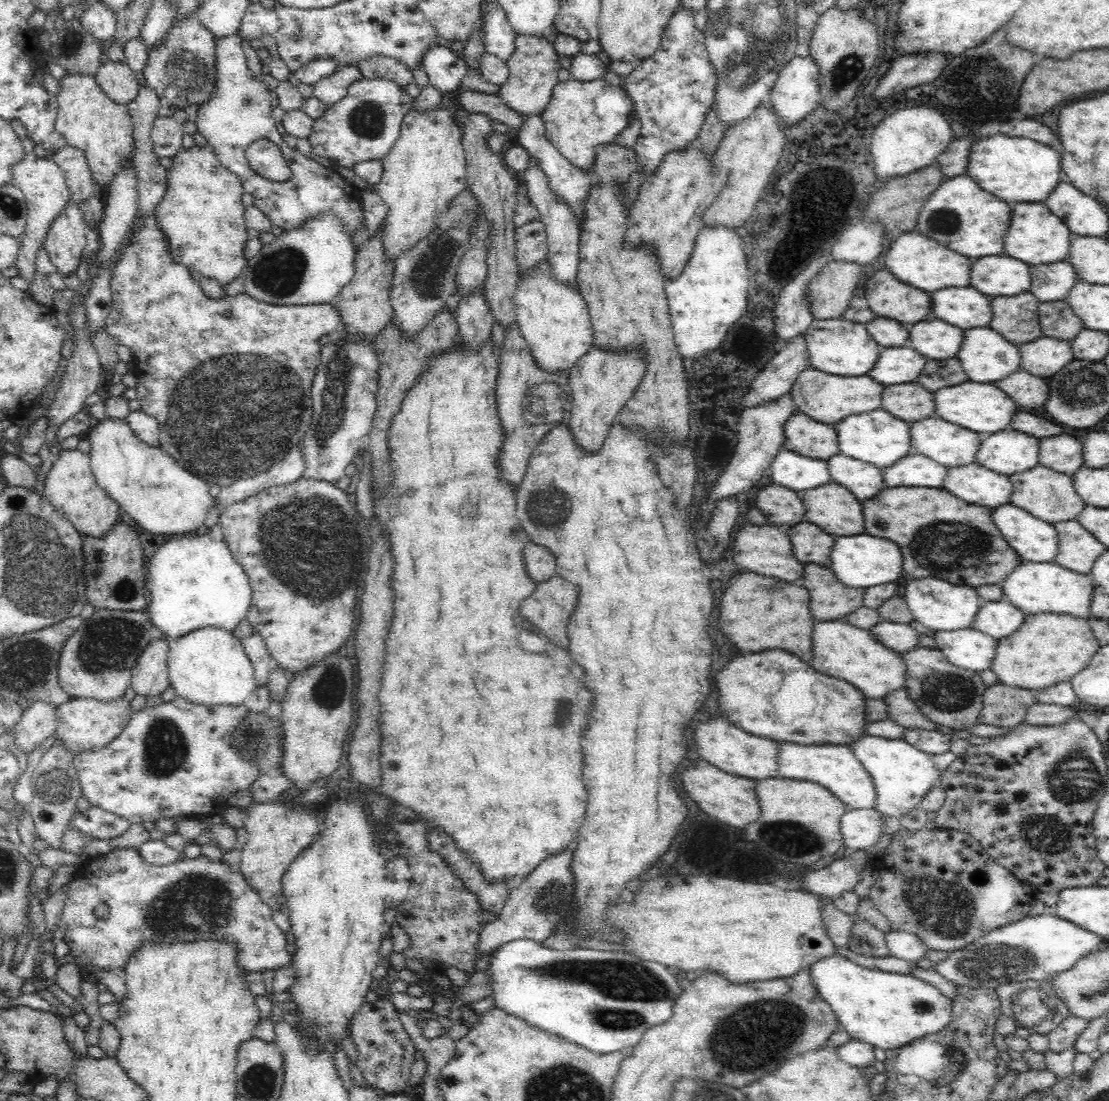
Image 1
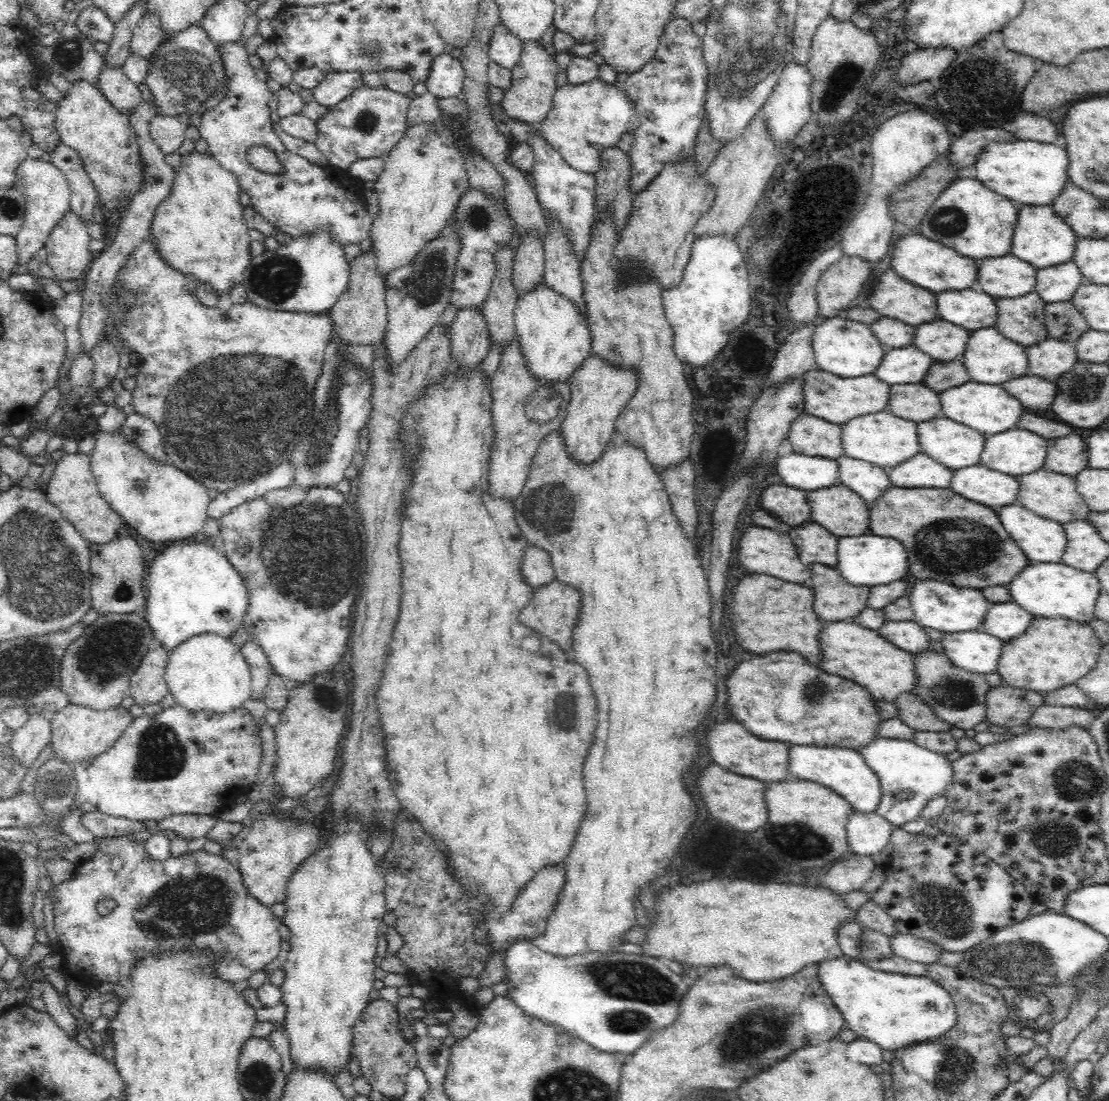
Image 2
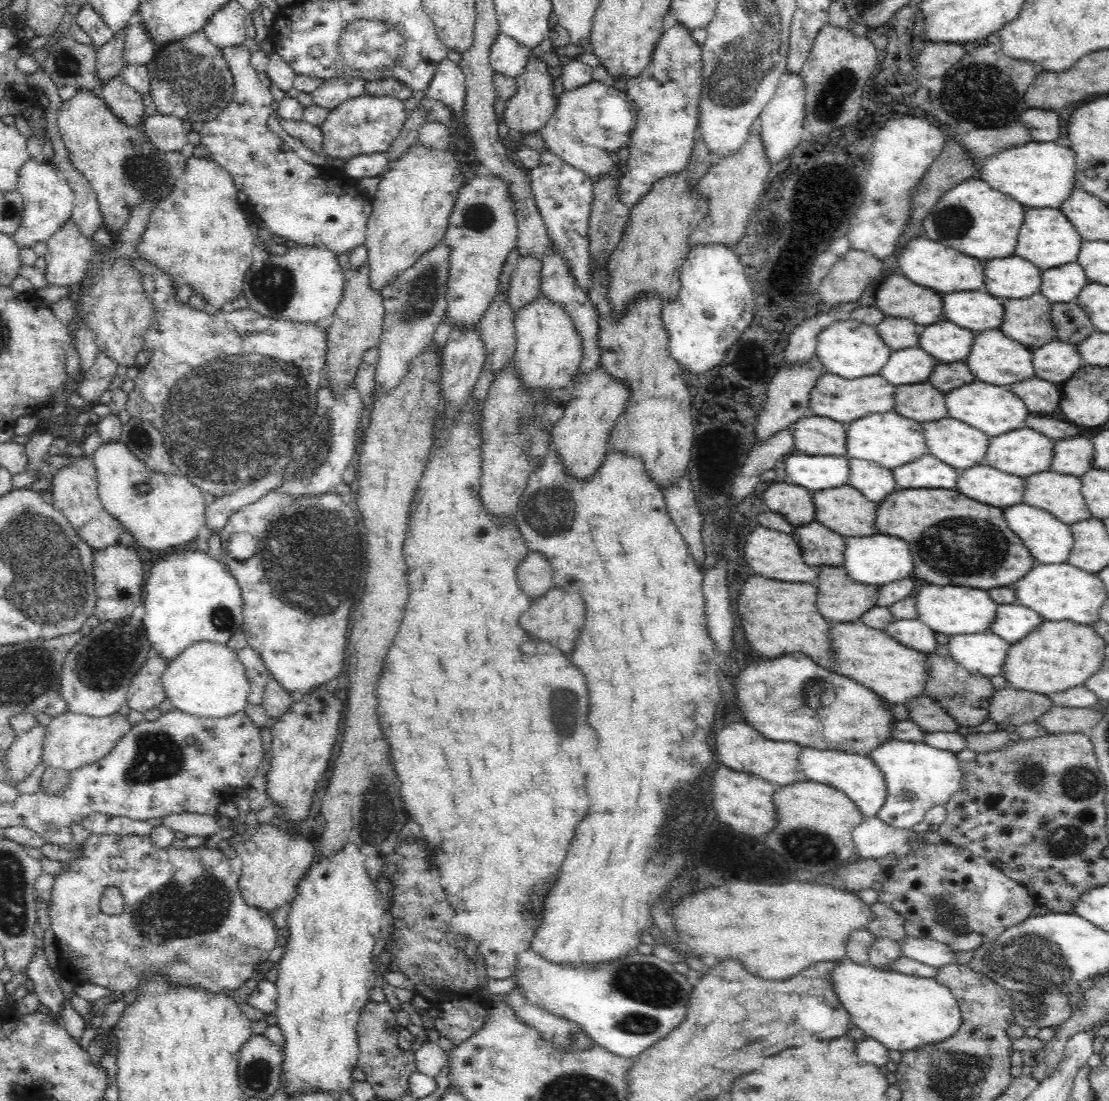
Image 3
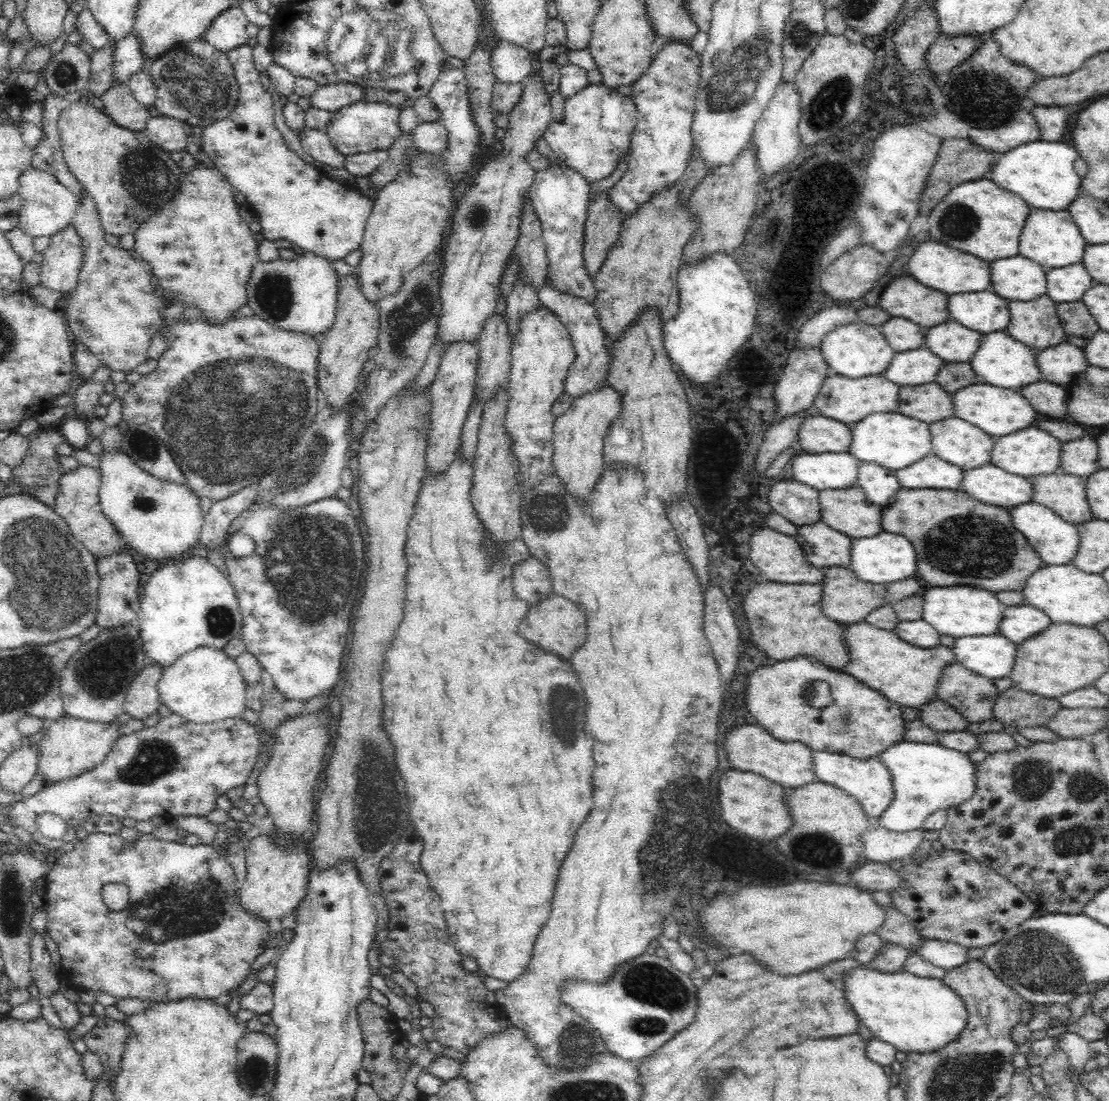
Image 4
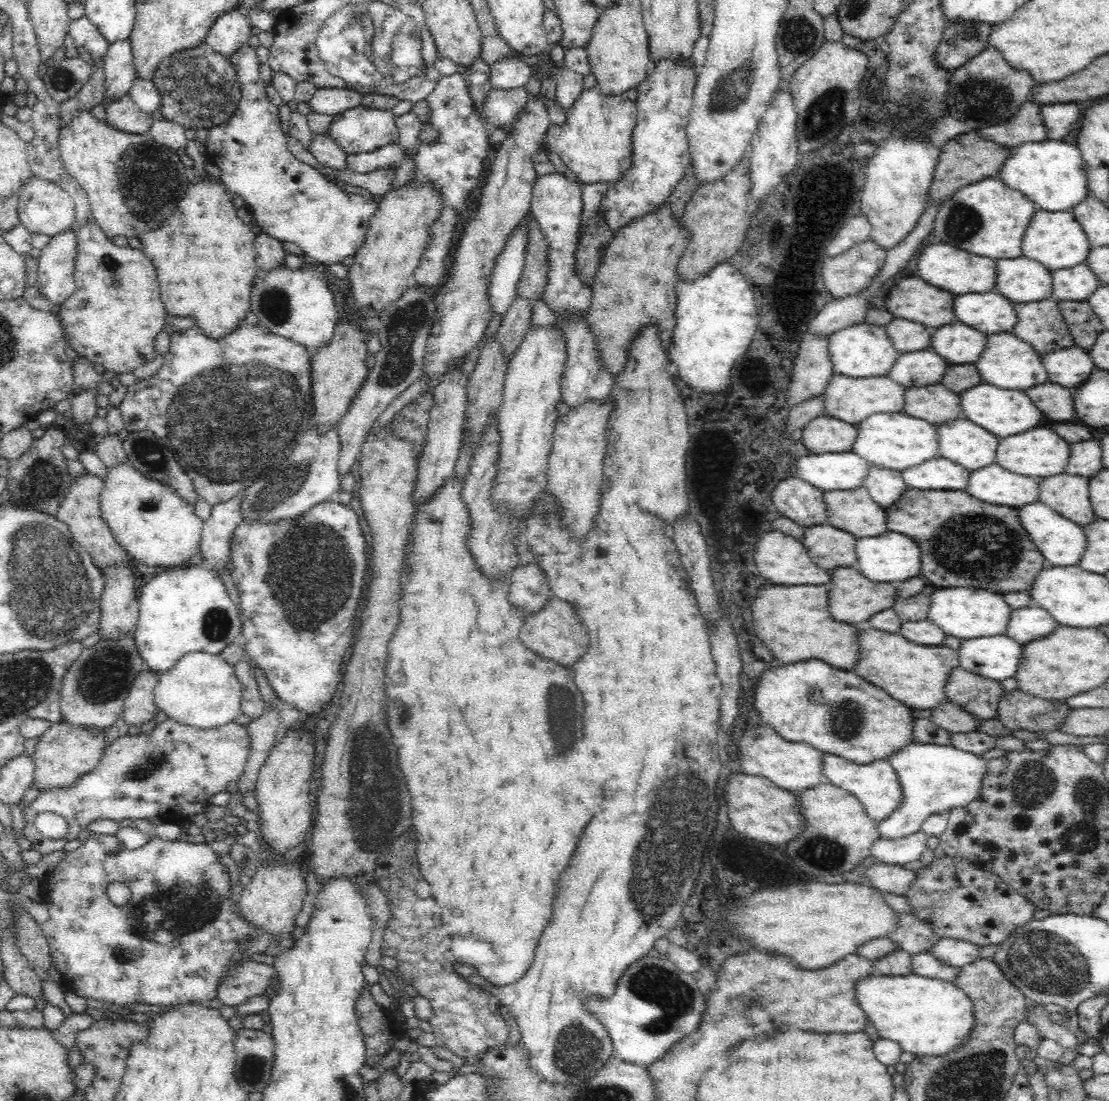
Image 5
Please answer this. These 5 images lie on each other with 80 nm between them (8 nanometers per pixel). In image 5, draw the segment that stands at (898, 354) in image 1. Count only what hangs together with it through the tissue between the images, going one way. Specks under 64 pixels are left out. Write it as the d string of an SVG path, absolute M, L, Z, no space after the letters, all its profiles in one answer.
M931 348L901 353L888 375L891 380L906 389L938 384L950 364L938 356L939 354Z

